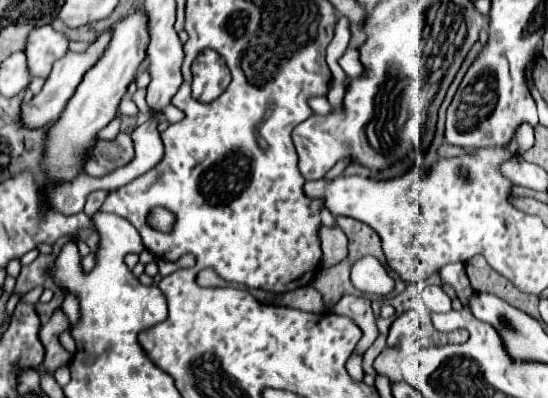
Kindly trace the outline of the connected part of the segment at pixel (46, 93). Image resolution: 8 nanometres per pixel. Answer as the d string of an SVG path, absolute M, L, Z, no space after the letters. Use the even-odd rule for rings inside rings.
M110 29L104 31L104 33L88 47L86 53L72 53L72 51L70 51L68 55L64 55L62 59L58 59L58 61L54 63L54 69L52 69L50 77L46 79L42 91L40 91L38 95L34 95L28 103L22 103L22 115L20 115L18 127L26 127L26 129L42 129L42 127L46 127L50 121L58 121L58 117L62 115L62 111L64 111L68 99L74 95L78 83L82 81L84 73L86 73L86 71L102 57L102 53L104 53L108 41L110 41Z

